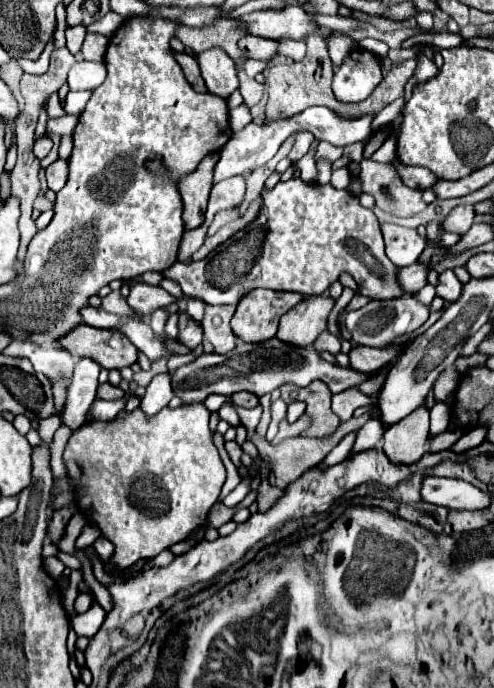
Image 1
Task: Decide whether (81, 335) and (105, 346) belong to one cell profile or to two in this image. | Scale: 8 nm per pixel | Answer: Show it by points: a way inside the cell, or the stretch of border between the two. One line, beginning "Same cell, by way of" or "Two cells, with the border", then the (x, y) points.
Same cell, by way of (98, 348)

